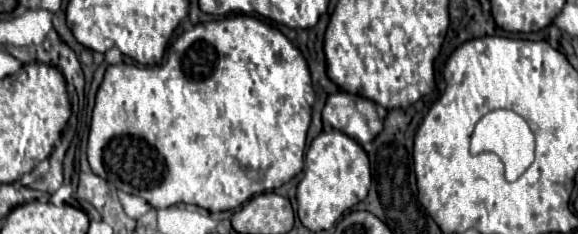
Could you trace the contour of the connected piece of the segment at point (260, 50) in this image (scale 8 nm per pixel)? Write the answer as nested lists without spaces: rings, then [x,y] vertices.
[[[253,16],[197,24],[169,46],[165,60],[155,68],[129,64],[107,68],[95,98],[87,158],[97,176],[145,198],[153,208],[185,202],[209,212],[233,210],[303,170],[314,100],[305,58],[277,28]]]

